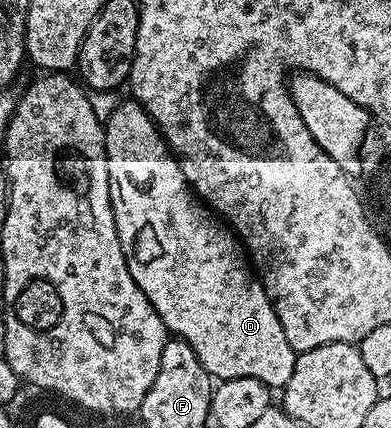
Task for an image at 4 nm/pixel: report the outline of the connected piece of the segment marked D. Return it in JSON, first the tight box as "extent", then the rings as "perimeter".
{"extent":[104,101,296,388],"perimeter":[[[119,101],[112,116],[105,118],[104,129],[110,199],[120,248],[126,254],[132,280],[136,280],[140,292],[148,296],[167,331],[188,343],[211,379],[251,378],[271,388],[284,388],[292,377],[296,351],[284,337],[284,328],[280,328],[280,320],[244,253],[241,241],[225,222],[212,216],[198,195],[186,185],[178,159],[140,103]]]}

